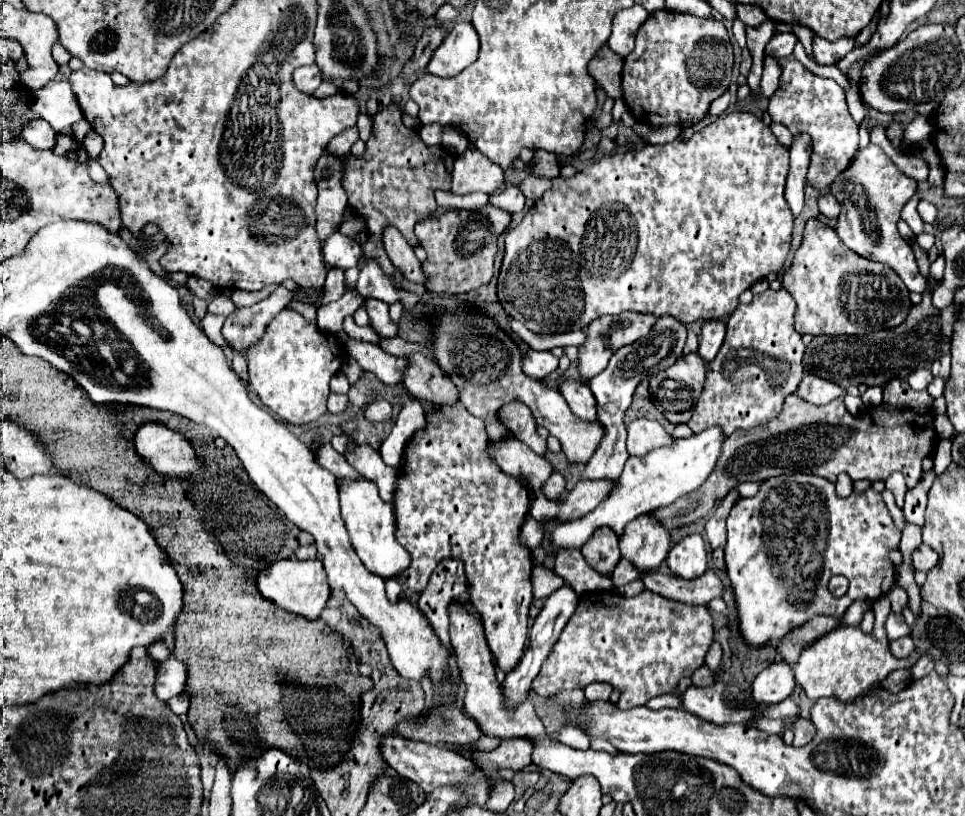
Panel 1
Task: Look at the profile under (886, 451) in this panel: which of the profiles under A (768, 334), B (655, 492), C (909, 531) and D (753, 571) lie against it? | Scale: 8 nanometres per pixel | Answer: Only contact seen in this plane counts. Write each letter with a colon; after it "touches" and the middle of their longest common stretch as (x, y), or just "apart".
A: touches (766, 422)
B: touches (698, 486)
C: apart
D: touches (800, 472)

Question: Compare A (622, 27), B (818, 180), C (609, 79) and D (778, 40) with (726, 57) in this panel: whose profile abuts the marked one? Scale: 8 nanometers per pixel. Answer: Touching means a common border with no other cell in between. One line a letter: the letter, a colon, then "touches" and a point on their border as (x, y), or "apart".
A: touches (636, 34)
B: apart
C: touches (621, 78)
D: apart

